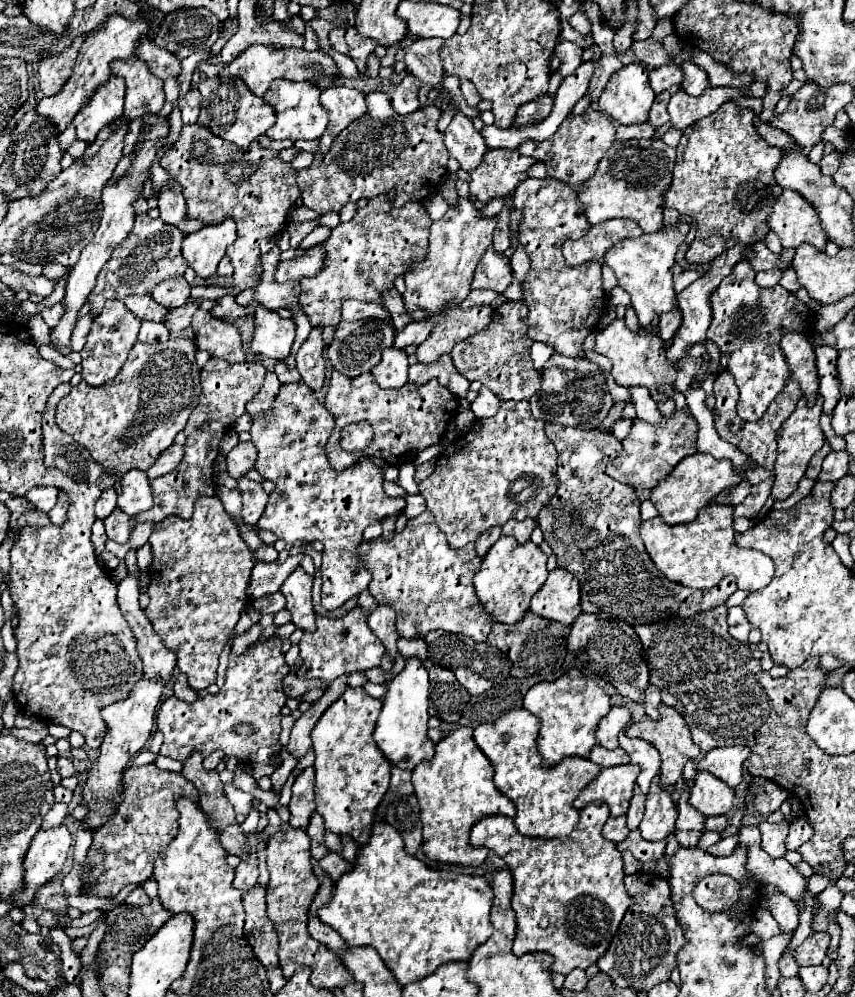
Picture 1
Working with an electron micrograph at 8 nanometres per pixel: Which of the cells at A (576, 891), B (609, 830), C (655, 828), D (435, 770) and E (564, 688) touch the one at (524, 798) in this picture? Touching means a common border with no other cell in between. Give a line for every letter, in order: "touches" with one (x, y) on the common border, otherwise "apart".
A: touches (546, 838)
B: apart
C: apart
D: touches (493, 773)
E: touches (536, 743)

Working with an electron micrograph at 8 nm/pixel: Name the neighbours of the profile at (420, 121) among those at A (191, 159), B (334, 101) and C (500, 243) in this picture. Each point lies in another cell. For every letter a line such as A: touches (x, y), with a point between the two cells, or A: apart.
A: touches (297, 184)
B: touches (338, 134)
C: apart

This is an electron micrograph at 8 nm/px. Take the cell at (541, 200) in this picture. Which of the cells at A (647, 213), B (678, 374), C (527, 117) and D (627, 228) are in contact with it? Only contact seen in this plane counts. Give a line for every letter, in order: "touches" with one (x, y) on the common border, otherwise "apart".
A: touches (581, 207)
B: touches (608, 358)
C: apart
D: touches (576, 239)

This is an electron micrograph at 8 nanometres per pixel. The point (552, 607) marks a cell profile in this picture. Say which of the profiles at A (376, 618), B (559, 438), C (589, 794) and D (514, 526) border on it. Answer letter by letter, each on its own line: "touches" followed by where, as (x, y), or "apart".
A: apart
B: touches (578, 584)
C: apart
D: apart

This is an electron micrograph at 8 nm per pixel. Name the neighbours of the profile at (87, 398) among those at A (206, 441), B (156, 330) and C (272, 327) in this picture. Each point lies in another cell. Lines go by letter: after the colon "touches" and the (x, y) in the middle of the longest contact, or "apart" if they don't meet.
A: touches (197, 400)
B: touches (152, 343)
C: apart

